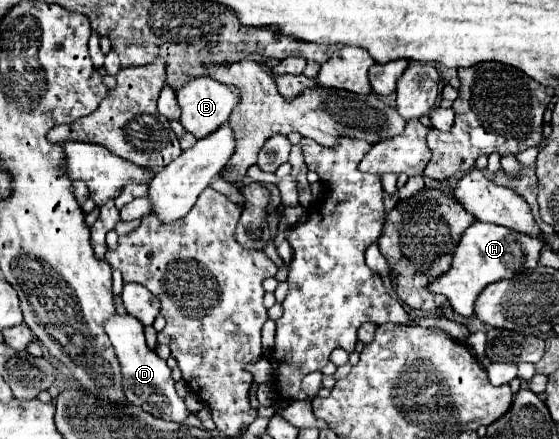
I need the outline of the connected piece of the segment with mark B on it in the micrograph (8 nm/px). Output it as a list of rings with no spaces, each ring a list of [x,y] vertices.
[[[199,77],[199,79],[191,79],[183,89],[177,91],[177,101],[181,107],[179,123],[183,125],[185,131],[195,135],[195,139],[201,139],[217,131],[229,119],[229,115],[237,107],[237,101],[241,101],[241,93],[237,93],[235,87],[223,85],[211,77]]]

